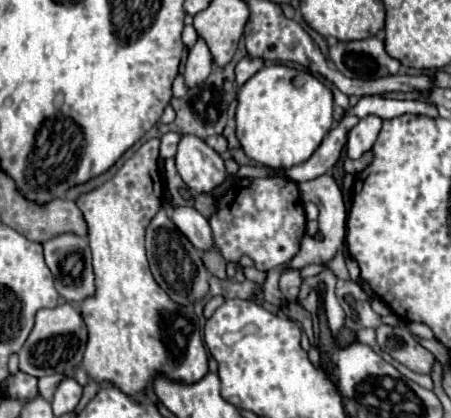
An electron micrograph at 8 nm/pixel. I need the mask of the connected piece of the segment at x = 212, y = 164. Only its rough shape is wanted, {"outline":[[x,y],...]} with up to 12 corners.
{"outline":[[182,135],[176,169],[198,193],[226,179],[222,157],[194,135]]}

